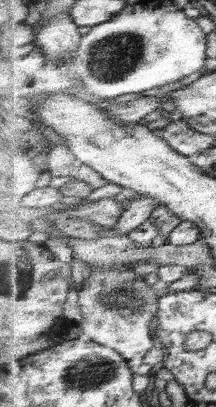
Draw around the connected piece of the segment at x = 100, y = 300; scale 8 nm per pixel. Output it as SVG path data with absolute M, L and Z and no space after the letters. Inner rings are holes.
M125 262L114 268L88 266L82 290L78 294L78 304L82 314L80 328L84 337L120 352L135 373L136 366L144 364L148 350L159 344L156 337L150 334L150 328L152 320L157 317L162 292L153 290L152 285L143 281L144 276L133 272L134 265Z

